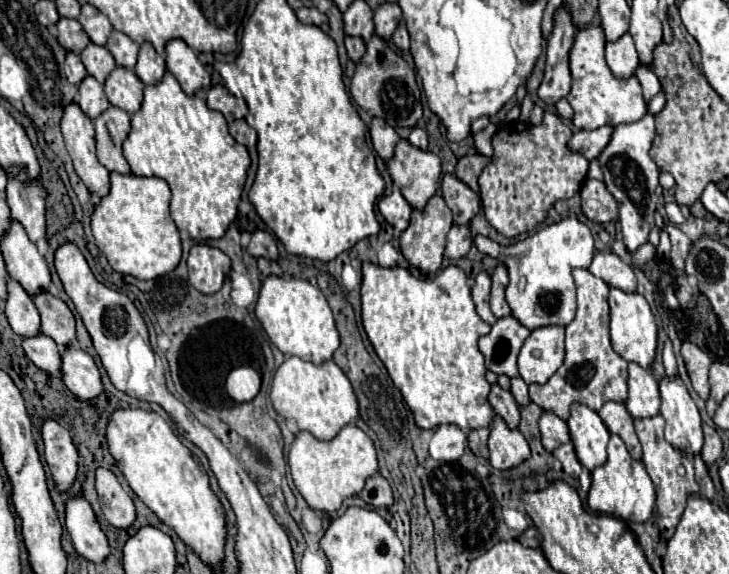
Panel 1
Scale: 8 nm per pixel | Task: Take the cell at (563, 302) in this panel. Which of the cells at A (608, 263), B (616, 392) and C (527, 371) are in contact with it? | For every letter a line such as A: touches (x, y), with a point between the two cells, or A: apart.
A: touches (591, 261)
B: touches (576, 292)
C: touches (547, 325)

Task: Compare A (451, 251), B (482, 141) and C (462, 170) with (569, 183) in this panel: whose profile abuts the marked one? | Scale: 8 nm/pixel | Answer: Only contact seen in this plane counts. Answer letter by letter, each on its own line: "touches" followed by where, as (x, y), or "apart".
A: apart
B: touches (492, 144)
C: touches (480, 174)

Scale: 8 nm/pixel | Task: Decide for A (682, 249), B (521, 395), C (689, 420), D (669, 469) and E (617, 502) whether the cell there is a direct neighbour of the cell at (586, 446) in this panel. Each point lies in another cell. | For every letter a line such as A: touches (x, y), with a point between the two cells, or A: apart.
A: apart
B: apart
C: apart
D: apart
E: touches (606, 454)

